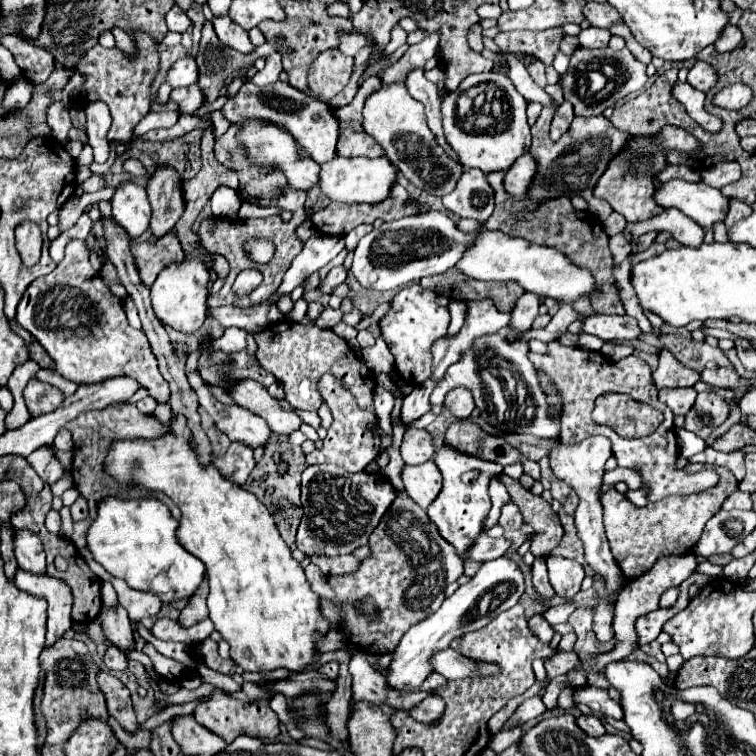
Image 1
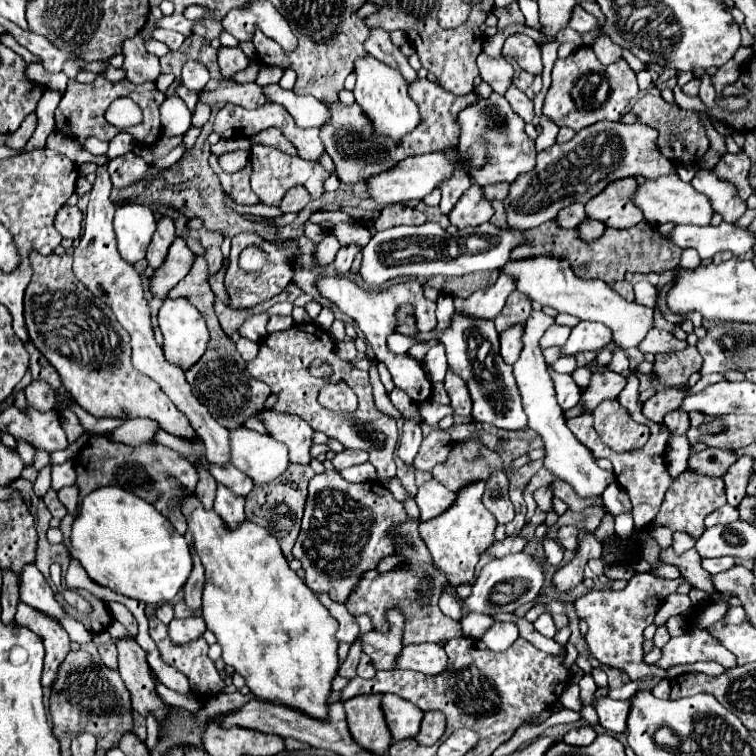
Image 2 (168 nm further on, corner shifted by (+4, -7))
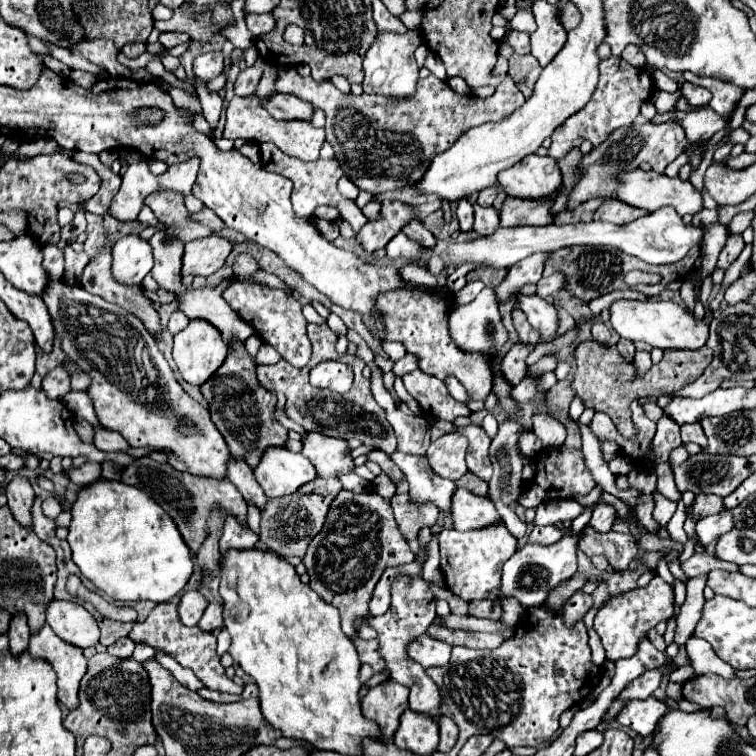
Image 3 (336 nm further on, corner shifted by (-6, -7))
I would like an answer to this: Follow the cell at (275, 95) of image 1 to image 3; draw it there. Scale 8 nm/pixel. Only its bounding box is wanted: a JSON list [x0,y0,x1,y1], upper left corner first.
[223,97,325,161]

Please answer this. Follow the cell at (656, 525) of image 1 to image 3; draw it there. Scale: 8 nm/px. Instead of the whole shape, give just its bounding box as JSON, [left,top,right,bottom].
[691,495,723,517]

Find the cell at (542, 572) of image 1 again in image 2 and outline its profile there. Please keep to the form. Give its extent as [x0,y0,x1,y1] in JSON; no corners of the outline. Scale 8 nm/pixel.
[543,537,563,565]

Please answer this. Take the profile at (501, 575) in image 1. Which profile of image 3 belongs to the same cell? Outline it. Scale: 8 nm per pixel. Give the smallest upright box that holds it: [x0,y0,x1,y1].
[501,531,583,607]

